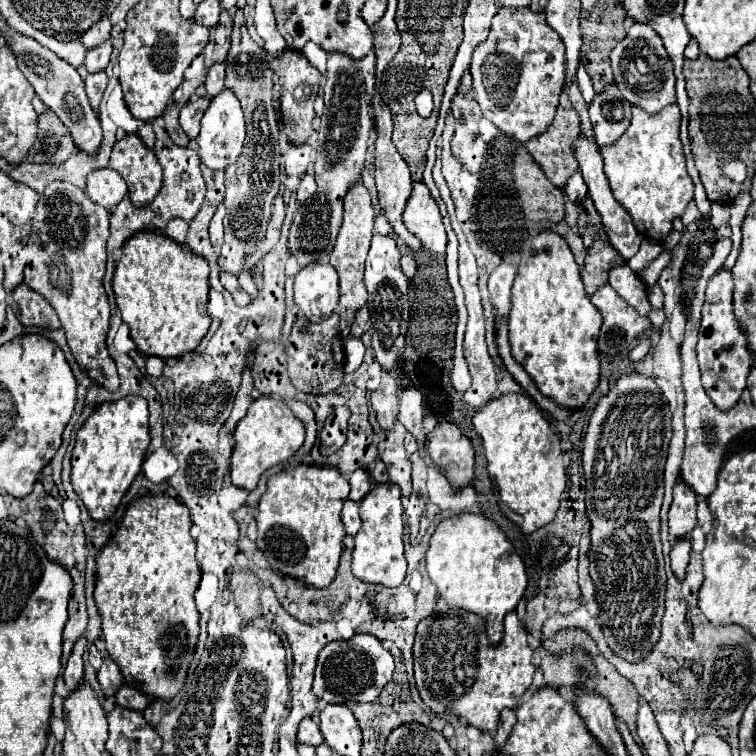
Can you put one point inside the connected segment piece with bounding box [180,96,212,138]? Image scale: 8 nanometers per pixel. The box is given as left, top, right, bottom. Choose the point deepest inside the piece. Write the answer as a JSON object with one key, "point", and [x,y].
{"point":[192,113]}

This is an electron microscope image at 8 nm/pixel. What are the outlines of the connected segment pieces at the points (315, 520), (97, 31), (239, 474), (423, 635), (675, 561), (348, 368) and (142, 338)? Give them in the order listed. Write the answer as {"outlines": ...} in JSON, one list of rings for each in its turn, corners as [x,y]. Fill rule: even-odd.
{"outlines":[[[[300,464],[292,470],[270,476],[268,490],[260,498],[258,514],[256,514],[256,522],[258,522],[256,544],[264,552],[270,568],[284,576],[298,578],[298,580],[306,582],[308,586],[326,588],[336,576],[338,558],[344,548],[344,544],[342,544],[344,528],[342,528],[342,520],[340,520],[340,510],[342,510],[344,500],[348,498],[348,492],[350,492],[348,480],[336,468],[330,468],[330,466]]],[[[106,18],[106,20],[100,20],[98,24],[94,24],[94,28],[90,28],[90,32],[86,32],[80,40],[82,40],[84,48],[88,50],[88,48],[94,48],[94,46],[106,42],[110,38],[110,30],[112,30],[112,24]]],[[[260,396],[254,400],[246,412],[246,416],[238,422],[234,432],[236,444],[230,458],[230,476],[238,488],[254,490],[260,474],[270,466],[290,460],[304,442],[304,424],[292,414],[284,400],[272,396]]],[[[460,608],[434,612],[434,616],[418,622],[412,654],[416,688],[424,704],[436,714],[466,718],[468,724],[490,734],[498,728],[500,712],[520,704],[536,670],[532,664],[528,632],[516,612],[506,614],[504,636],[496,646],[490,644],[484,620],[478,614]]],[[[678,540],[676,546],[670,552],[672,560],[672,572],[678,580],[684,580],[686,568],[688,568],[688,556],[690,556],[690,542],[688,540]]],[[[346,338],[344,340],[344,350],[346,350],[346,364],[344,364],[344,372],[354,372],[364,358],[364,344],[360,342],[360,338]]],[[[150,230],[136,232],[122,246],[112,288],[122,320],[128,324],[136,348],[146,356],[158,356],[162,360],[180,358],[194,350],[208,332],[208,262],[166,234]]]]}

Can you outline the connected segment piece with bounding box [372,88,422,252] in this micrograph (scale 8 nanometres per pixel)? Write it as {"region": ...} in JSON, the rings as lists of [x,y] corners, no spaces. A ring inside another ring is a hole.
{"region":[[[376,88],[376,94],[372,98],[372,104],[374,104],[374,120],[376,120],[376,132],[378,132],[378,138],[376,138],[376,170],[374,170],[376,186],[378,186],[378,200],[380,200],[382,212],[388,216],[388,222],[394,228],[394,232],[408,244],[410,250],[418,252],[422,246],[420,240],[410,230],[406,230],[404,222],[402,222],[402,212],[404,212],[404,206],[406,206],[410,190],[412,190],[412,178],[410,178],[410,170],[408,170],[406,160],[398,154],[398,150],[392,144],[392,114],[390,114],[390,108],[386,108],[386,104],[380,100],[378,88]]]}

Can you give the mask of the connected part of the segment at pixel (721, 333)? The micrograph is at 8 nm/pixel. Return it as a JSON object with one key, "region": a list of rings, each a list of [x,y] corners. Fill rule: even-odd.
{"region":[[[726,270],[716,272],[706,290],[706,302],[702,308],[702,324],[698,332],[698,362],[702,372],[702,384],[718,410],[730,410],[742,390],[752,366],[752,352],[746,344],[746,334],[738,328],[732,312],[732,274]]]}

